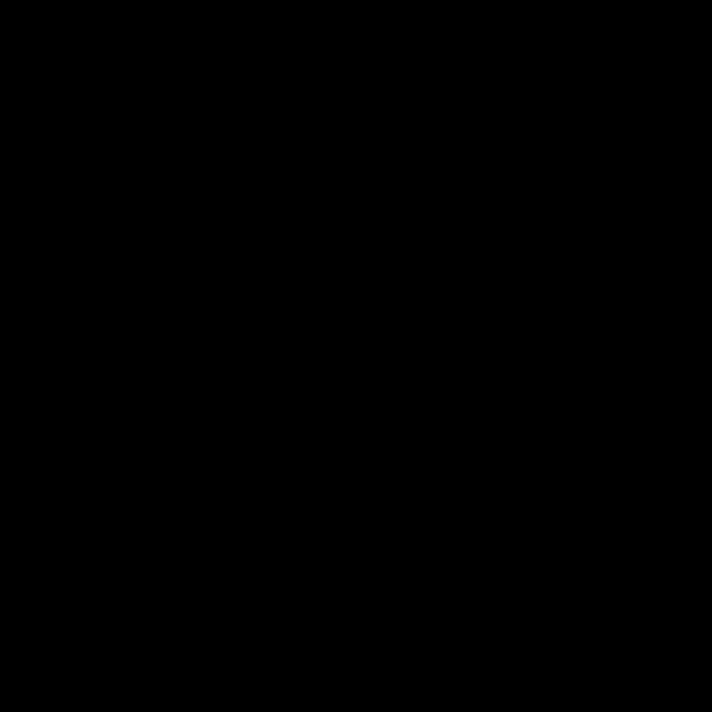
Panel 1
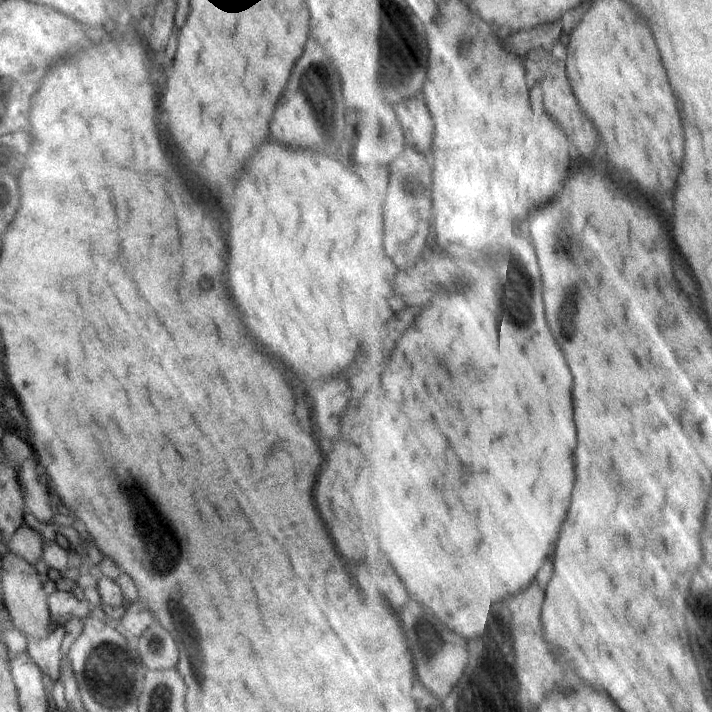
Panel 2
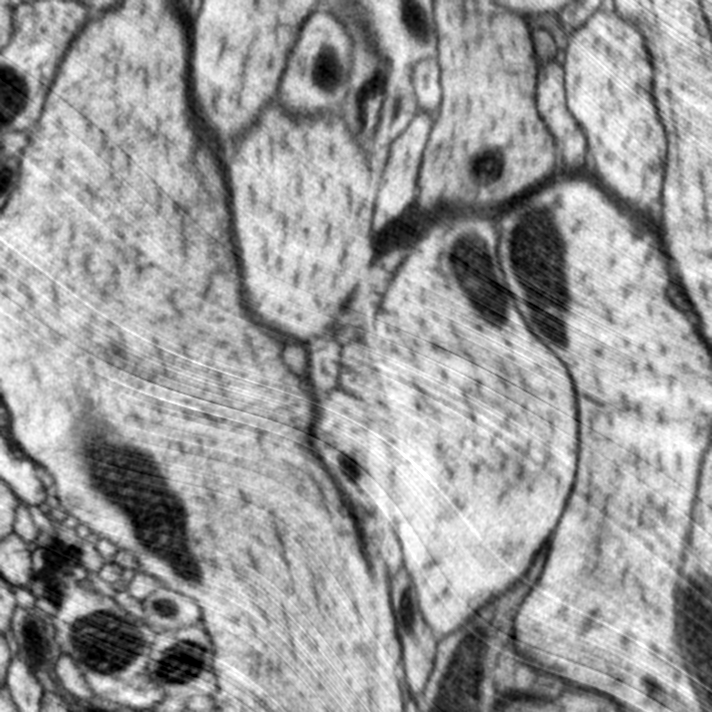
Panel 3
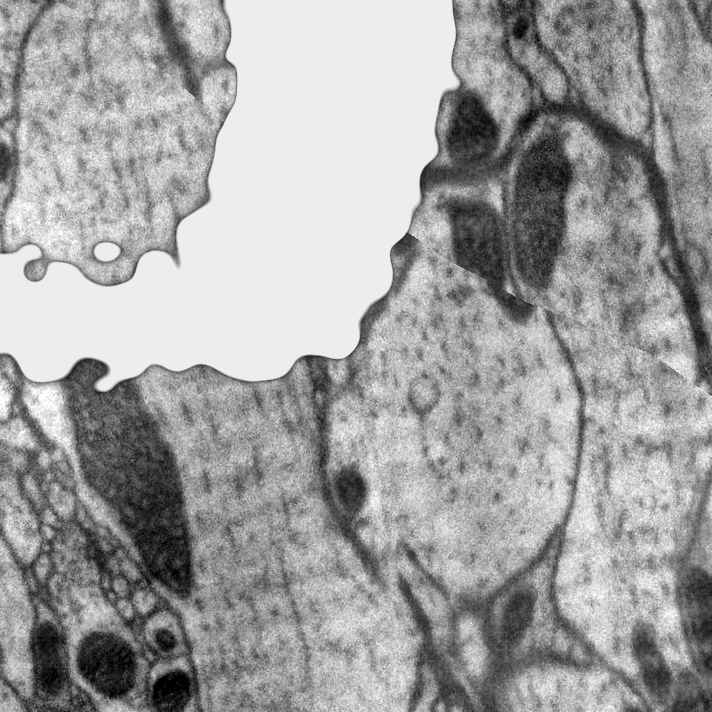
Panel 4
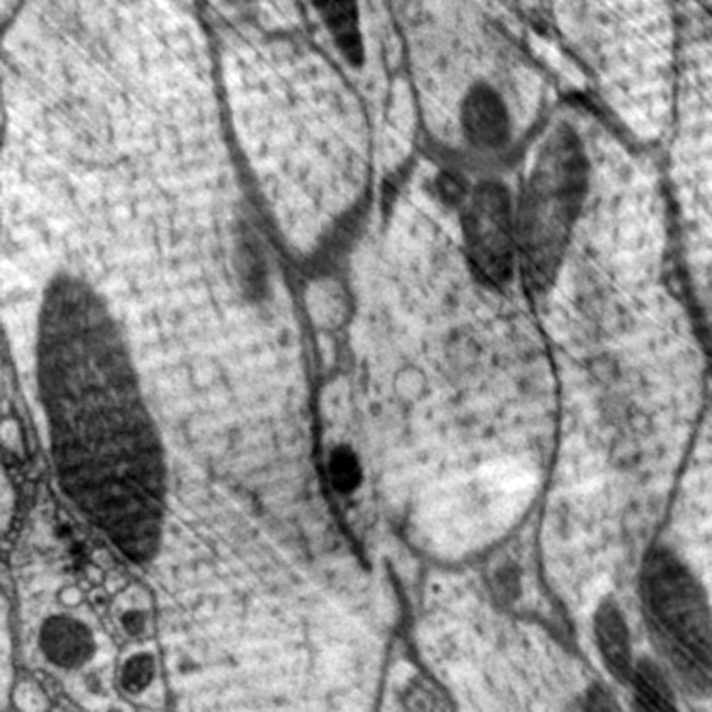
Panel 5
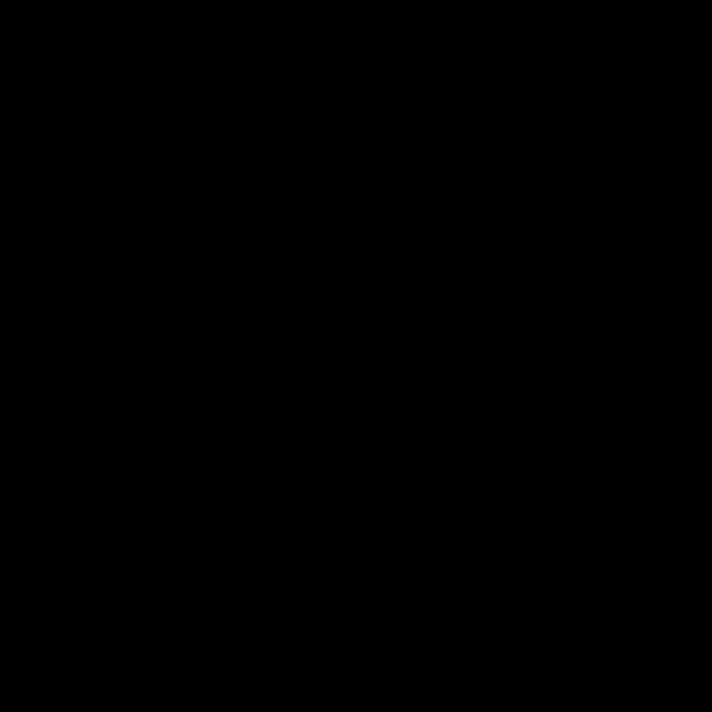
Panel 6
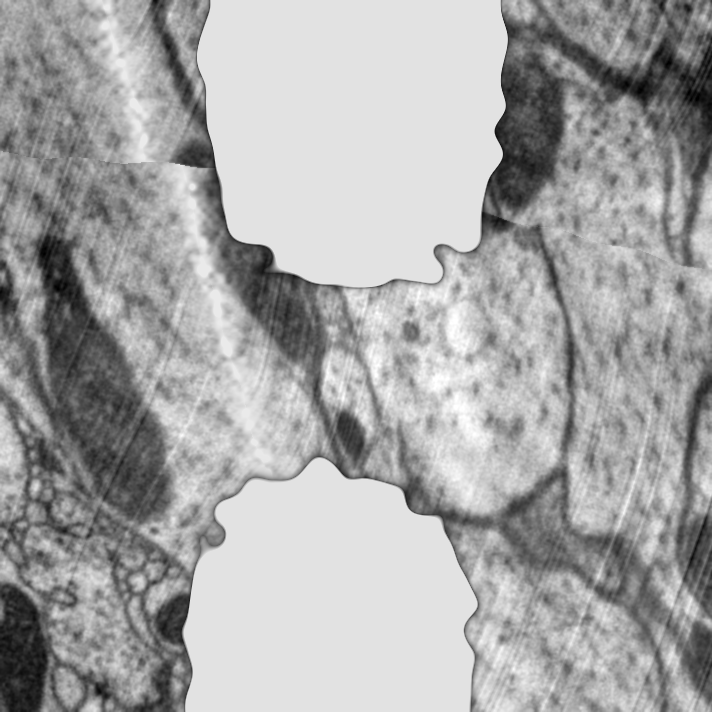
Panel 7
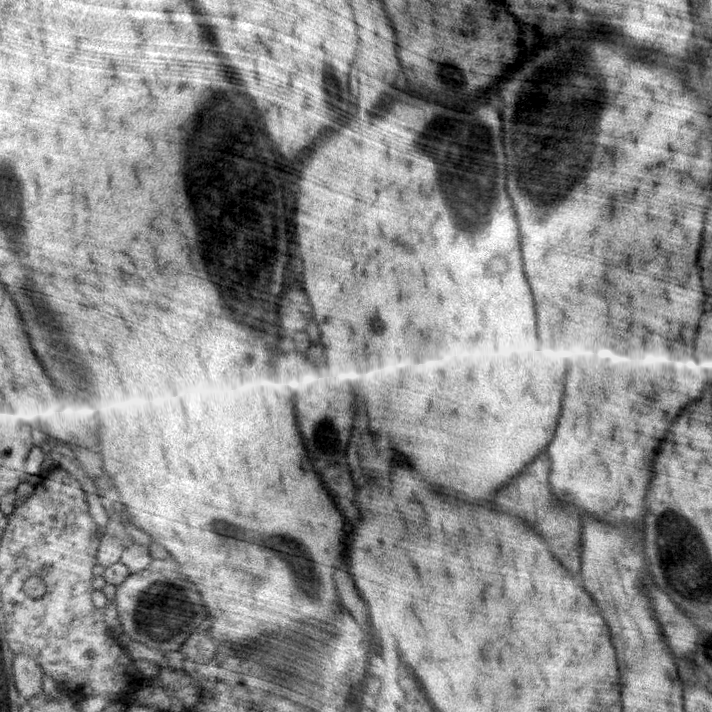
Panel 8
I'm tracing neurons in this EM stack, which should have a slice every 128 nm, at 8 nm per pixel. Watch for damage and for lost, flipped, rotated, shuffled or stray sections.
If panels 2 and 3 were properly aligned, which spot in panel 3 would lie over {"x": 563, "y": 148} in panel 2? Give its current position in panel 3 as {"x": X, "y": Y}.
{"x": 553, "y": 180}

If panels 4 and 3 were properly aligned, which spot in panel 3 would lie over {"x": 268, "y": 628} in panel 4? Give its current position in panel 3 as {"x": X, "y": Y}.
{"x": 278, "y": 595}

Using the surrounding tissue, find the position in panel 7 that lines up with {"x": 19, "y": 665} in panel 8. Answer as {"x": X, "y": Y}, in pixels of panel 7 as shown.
{"x": 58, "y": 664}

